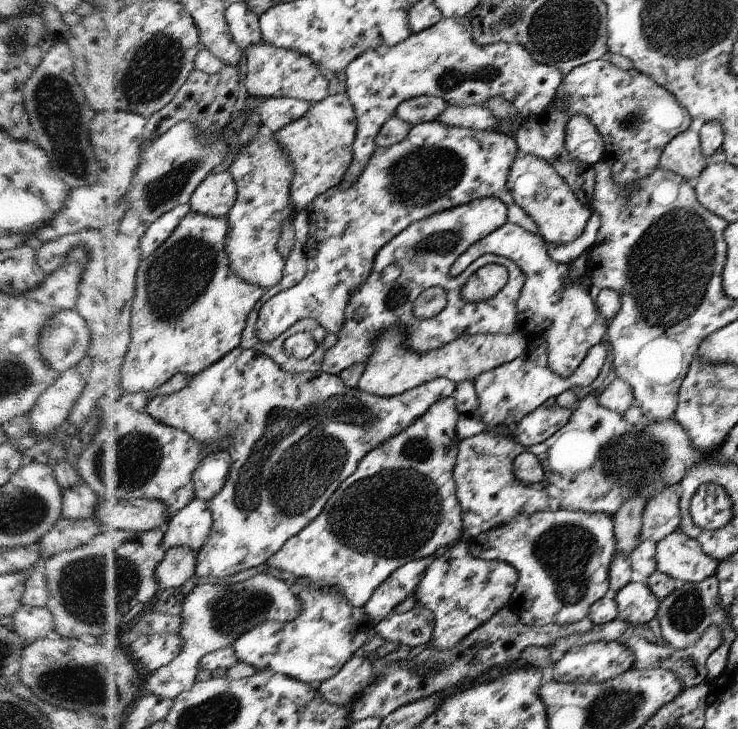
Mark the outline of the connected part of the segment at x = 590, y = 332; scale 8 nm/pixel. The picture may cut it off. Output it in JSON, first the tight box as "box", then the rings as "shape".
{"box":[451,222,606,378],"shape":[[[507,222],[488,236],[481,238],[472,248],[457,258],[451,271],[452,276],[464,272],[474,260],[484,254],[498,254],[517,262],[526,272],[525,286],[518,301],[519,329],[518,333],[527,339],[536,338],[546,342],[549,347],[549,366],[562,378],[568,378],[576,373],[582,361],[588,356],[589,350],[597,345],[606,326],[598,322],[598,310],[590,292],[581,278],[568,282],[570,267],[566,263],[557,262],[549,254],[549,246],[537,233],[528,231],[516,223]]]}

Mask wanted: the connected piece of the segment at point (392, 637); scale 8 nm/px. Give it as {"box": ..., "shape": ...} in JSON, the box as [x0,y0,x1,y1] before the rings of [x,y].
{"box":[375,604,435,648],"shape":[[[416,604],[406,613],[390,613],[384,621],[375,625],[375,630],[382,640],[416,648],[428,644],[435,623],[433,611]]]}

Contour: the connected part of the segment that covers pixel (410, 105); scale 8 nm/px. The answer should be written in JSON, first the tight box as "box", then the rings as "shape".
{"box":[395,96,446,126],"shape":[[[417,96],[409,101],[402,102],[395,114],[412,126],[435,121],[446,110],[446,103],[438,97]]]}

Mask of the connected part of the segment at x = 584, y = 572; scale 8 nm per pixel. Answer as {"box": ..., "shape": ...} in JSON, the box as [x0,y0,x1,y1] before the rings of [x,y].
{"box":[467,509,617,625],"shape":[[[566,509],[554,512],[542,510],[530,516],[518,514],[514,520],[470,538],[467,543],[474,558],[507,562],[517,568],[520,578],[508,606],[525,625],[573,625],[588,617],[592,606],[610,593],[609,573],[617,545],[614,518],[609,514]]]}

